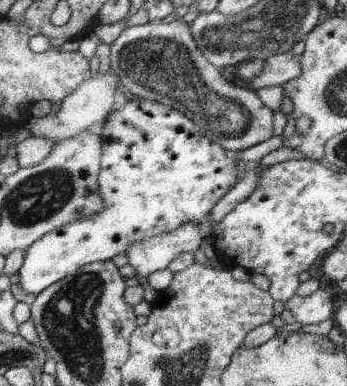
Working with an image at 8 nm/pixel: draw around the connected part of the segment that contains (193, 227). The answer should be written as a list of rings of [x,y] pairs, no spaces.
[[[186,223],[172,233],[142,239],[142,241],[128,246],[128,253],[126,253],[128,265],[145,278],[152,273],[162,271],[178,255],[194,253],[195,250],[200,249],[203,238],[199,230],[199,224]]]

